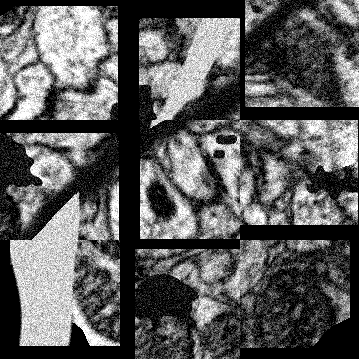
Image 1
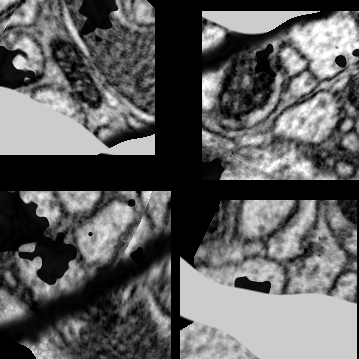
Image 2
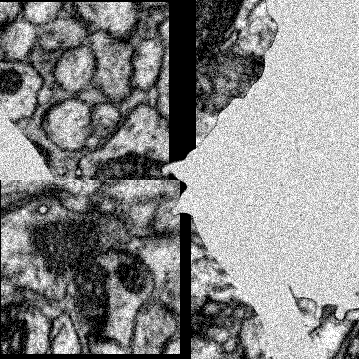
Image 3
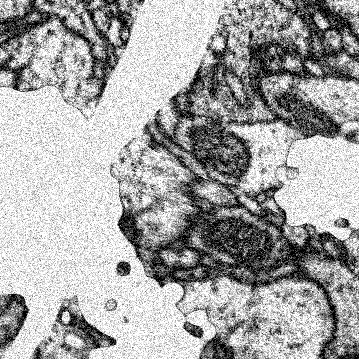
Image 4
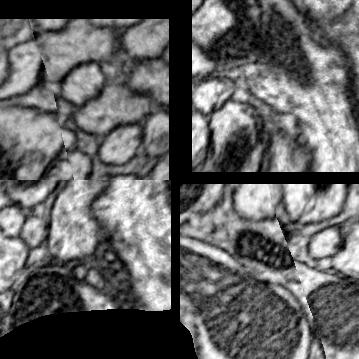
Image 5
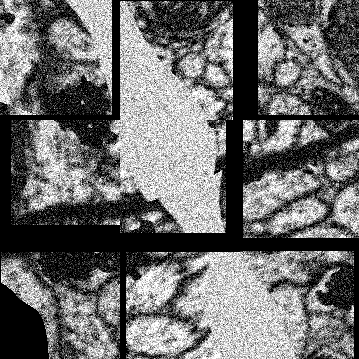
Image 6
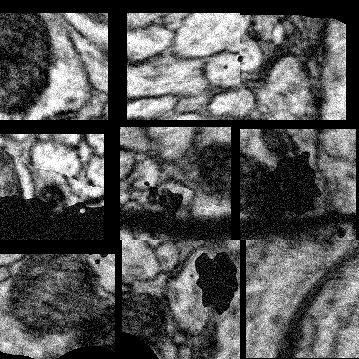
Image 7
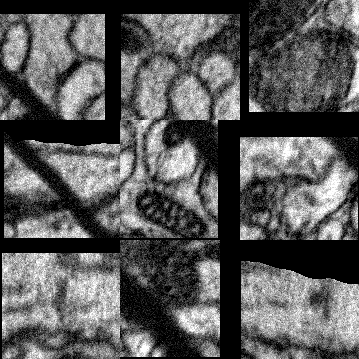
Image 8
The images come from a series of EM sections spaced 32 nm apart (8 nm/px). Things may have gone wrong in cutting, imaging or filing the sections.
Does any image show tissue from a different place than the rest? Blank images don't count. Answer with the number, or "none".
4

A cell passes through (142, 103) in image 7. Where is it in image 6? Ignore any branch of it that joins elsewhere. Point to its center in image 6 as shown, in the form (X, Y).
(297, 215)

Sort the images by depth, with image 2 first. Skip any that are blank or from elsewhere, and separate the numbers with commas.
2, 7, 3, 8, 5, 1, 6

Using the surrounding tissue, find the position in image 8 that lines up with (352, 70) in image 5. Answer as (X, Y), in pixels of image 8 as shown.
(114, 192)

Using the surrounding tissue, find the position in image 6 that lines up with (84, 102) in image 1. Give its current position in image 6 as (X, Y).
(294, 273)

